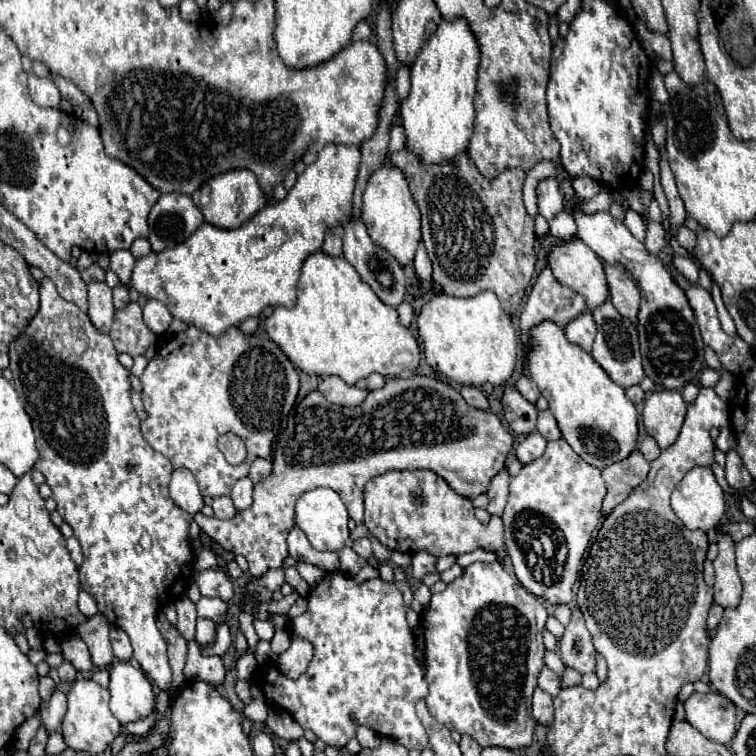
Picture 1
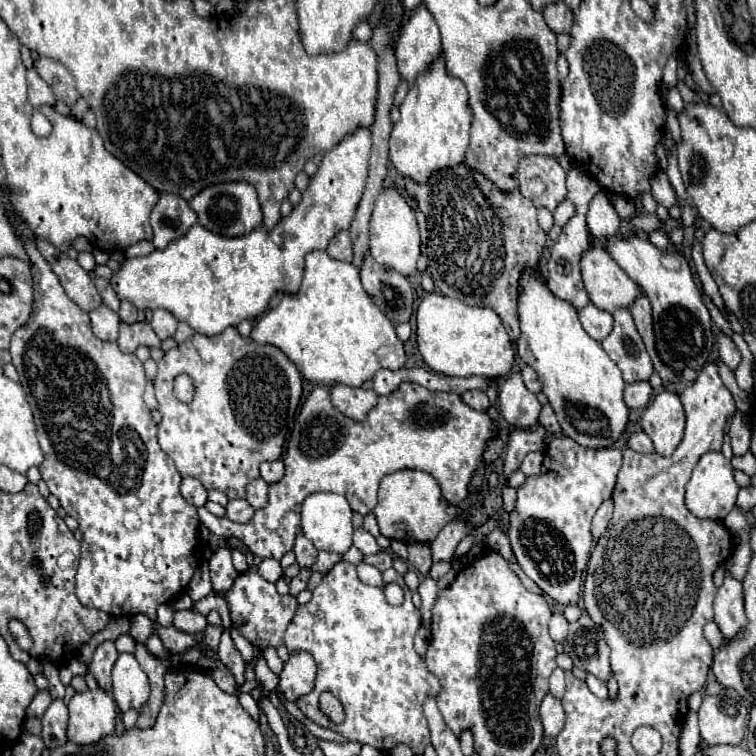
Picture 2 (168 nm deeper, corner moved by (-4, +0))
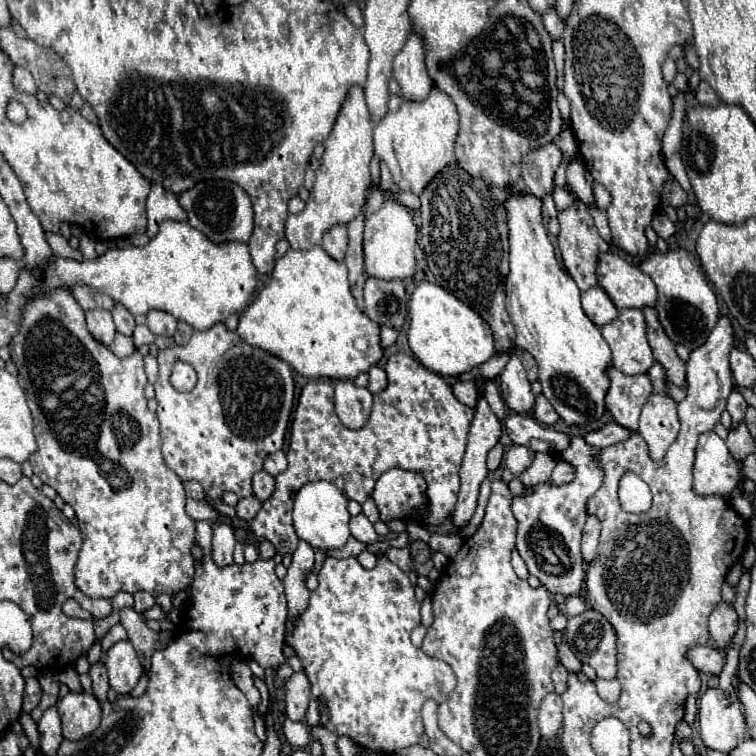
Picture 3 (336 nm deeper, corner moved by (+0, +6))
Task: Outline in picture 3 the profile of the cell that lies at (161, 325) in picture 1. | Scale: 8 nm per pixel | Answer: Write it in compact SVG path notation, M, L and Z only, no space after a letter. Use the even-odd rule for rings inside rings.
M151 310L151 312L147 312L147 326L149 326L149 330L151 330L155 336L159 336L159 334L173 336L173 334L177 332L177 330L175 330L177 320L175 320L171 314L163 312L163 310Z

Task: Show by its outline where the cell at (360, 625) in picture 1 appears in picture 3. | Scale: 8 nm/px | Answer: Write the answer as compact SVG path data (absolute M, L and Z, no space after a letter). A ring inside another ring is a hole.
M379 556L377 566L365 570L355 558L327 558L319 570L319 586L309 596L309 606L295 618L293 630L285 634L285 644L295 650L311 682L311 702L305 716L307 726L319 726L317 698L323 696L331 714L325 728L337 736L349 736L361 748L395 754L405 746L417 744L421 734L427 735L421 714L423 702L427 698L445 702L455 686L455 674L449 664L427 656L411 644L409 634L419 624L419 602L413 594L413 584L407 572L391 560Z

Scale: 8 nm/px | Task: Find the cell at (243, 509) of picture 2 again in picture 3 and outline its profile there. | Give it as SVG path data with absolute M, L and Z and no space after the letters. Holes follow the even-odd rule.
M253 496L241 498L241 500L237 502L237 506L235 506L237 516L243 518L243 520L251 520L251 518L259 512L259 508L261 508L261 502L257 502L257 498L253 498Z

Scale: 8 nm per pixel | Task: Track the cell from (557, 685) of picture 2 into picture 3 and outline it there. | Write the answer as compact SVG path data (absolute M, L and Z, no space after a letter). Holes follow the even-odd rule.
M557 664L555 670L553 670L553 674L551 674L551 680L555 684L555 692L557 694L563 694L565 692L565 686L567 686L567 670L561 664Z

